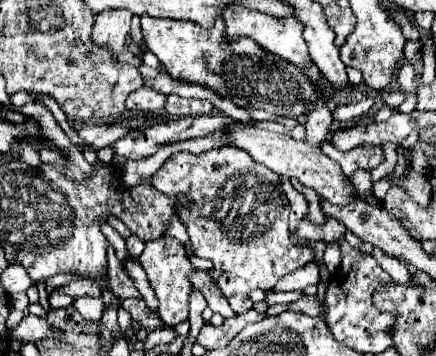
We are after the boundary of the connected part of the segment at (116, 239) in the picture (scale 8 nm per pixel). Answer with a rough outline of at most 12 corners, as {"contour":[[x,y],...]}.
{"contour":[[104,225],[106,239],[116,249],[118,259],[128,257],[126,241],[110,227]]}

